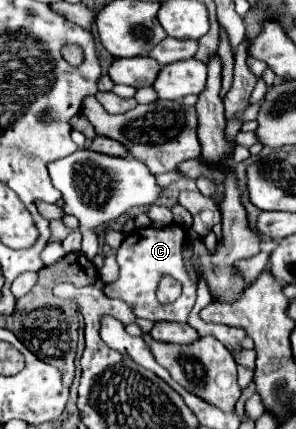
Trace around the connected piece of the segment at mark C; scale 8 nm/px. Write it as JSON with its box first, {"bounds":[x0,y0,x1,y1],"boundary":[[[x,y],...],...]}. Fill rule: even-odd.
{"bounds":[104,223,196,323],"boundary":[[[178,223],[166,225],[166,227],[144,227],[144,229],[134,229],[130,235],[126,235],[126,239],[122,241],[120,249],[116,251],[116,259],[120,265],[120,277],[118,281],[110,283],[104,287],[104,293],[108,297],[116,297],[126,301],[136,317],[144,317],[150,321],[178,321],[178,323],[186,323],[188,313],[192,311],[194,303],[196,303],[196,283],[188,277],[186,265],[184,265],[184,257],[182,257],[182,249],[188,243],[188,235],[186,229]],[[162,275],[172,275],[174,279],[178,279],[182,283],[182,297],[178,297],[174,303],[162,305],[156,299],[156,287]]]}

